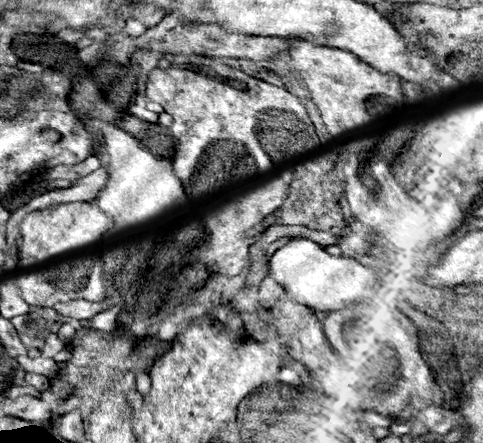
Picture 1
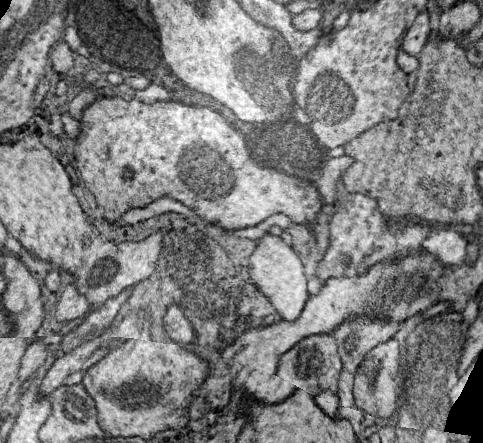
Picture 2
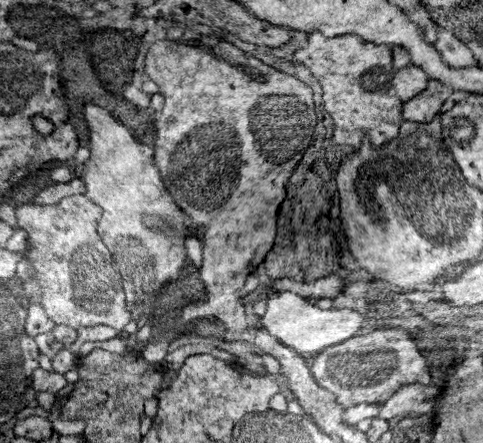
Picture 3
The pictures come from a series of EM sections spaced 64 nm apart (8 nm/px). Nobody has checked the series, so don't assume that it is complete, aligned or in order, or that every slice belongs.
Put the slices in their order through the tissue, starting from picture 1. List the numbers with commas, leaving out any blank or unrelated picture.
1, 3, 2

